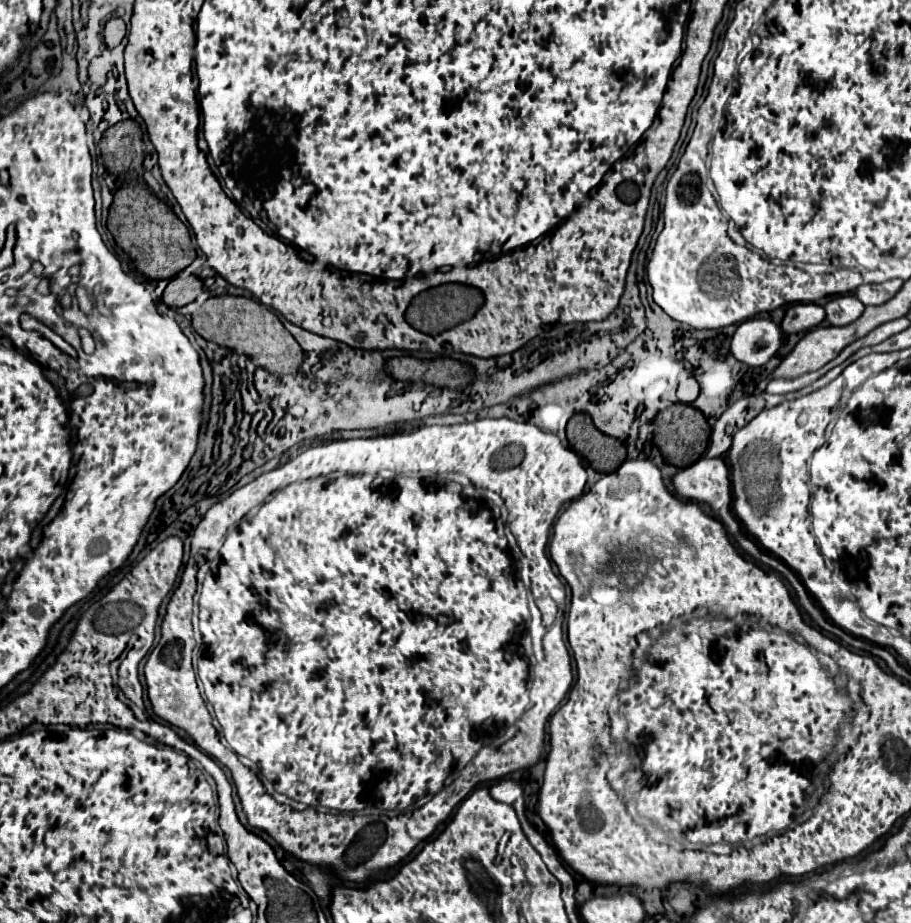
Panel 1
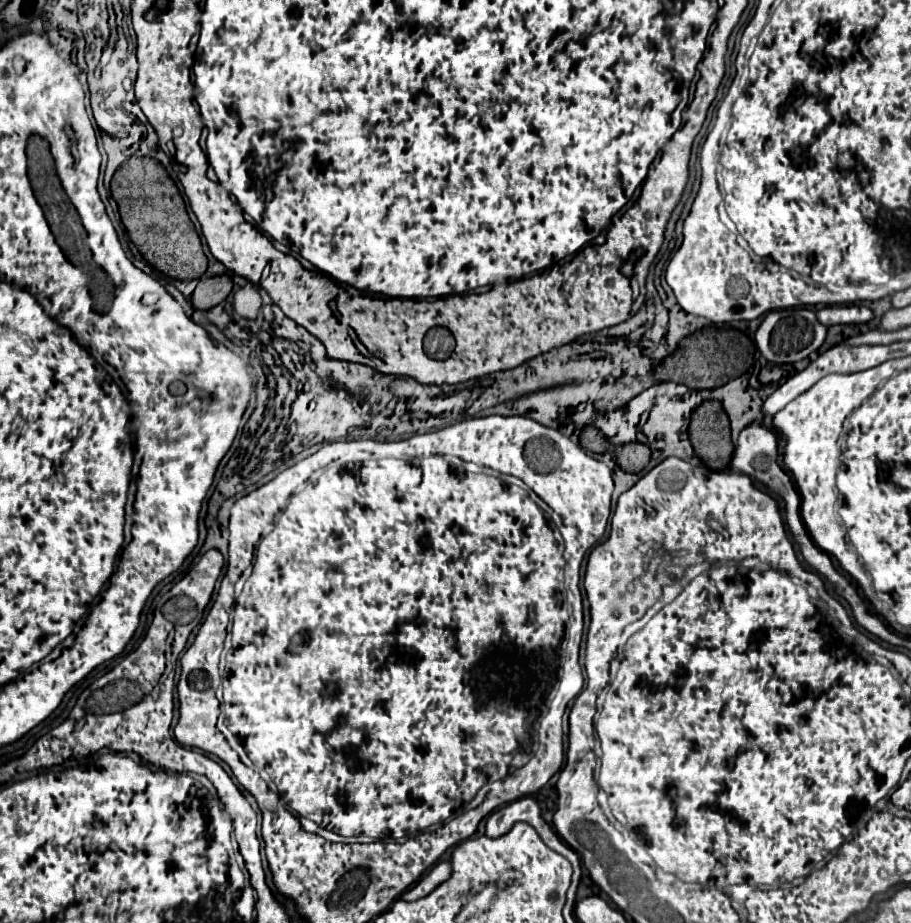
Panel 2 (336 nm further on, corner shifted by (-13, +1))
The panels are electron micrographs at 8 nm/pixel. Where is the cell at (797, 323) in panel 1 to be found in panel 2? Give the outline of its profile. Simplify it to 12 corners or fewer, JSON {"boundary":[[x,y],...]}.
{"boundary":[[827,306],[817,312],[823,326],[861,324],[873,318],[867,306]]}

